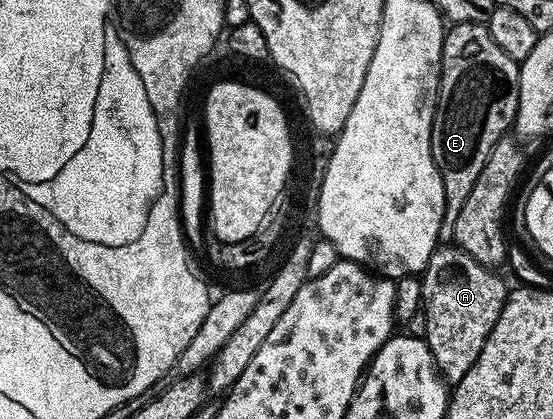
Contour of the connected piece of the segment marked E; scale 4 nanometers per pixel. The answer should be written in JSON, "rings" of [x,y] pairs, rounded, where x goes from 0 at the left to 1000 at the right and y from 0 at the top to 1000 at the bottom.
{"rings":[[[816,55],[805,69],[805,81],[799,103],[799,172],[792,179],[792,251],[785,255],[785,298],[778,332],[781,377],[803,434],[807,508],[792,561],[799,578],[819,566],[825,511],[832,511],[832,492],[839,492],[854,444],[861,444],[861,425],[868,425],[868,406],[875,406],[882,368],[890,368],[897,339],[924,313],[940,234],[939,146],[919,138],[919,129],[911,129],[911,119],[904,119],[904,110],[890,100],[890,81],[877,57]]]}

